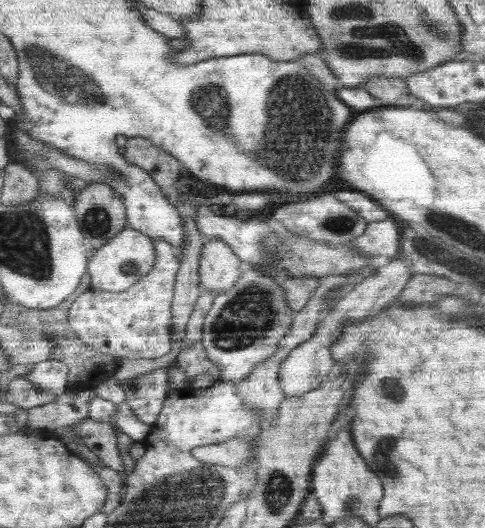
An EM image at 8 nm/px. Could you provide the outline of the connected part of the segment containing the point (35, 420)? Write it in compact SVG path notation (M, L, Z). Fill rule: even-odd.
M96 389L69 391L49 404L31 408L29 426L34 432L55 432L58 428L75 425L90 416L91 400L97 395Z

